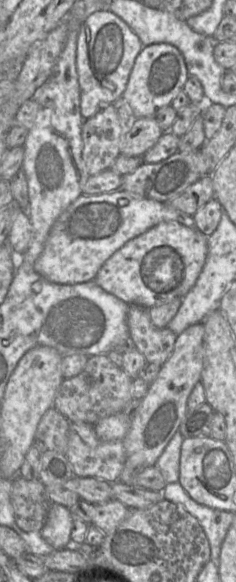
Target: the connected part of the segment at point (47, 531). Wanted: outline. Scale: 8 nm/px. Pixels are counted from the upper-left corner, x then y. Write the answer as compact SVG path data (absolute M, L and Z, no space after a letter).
M52 503L40 534L55 550L64 549L71 542L73 522L74 518L69 508Z

